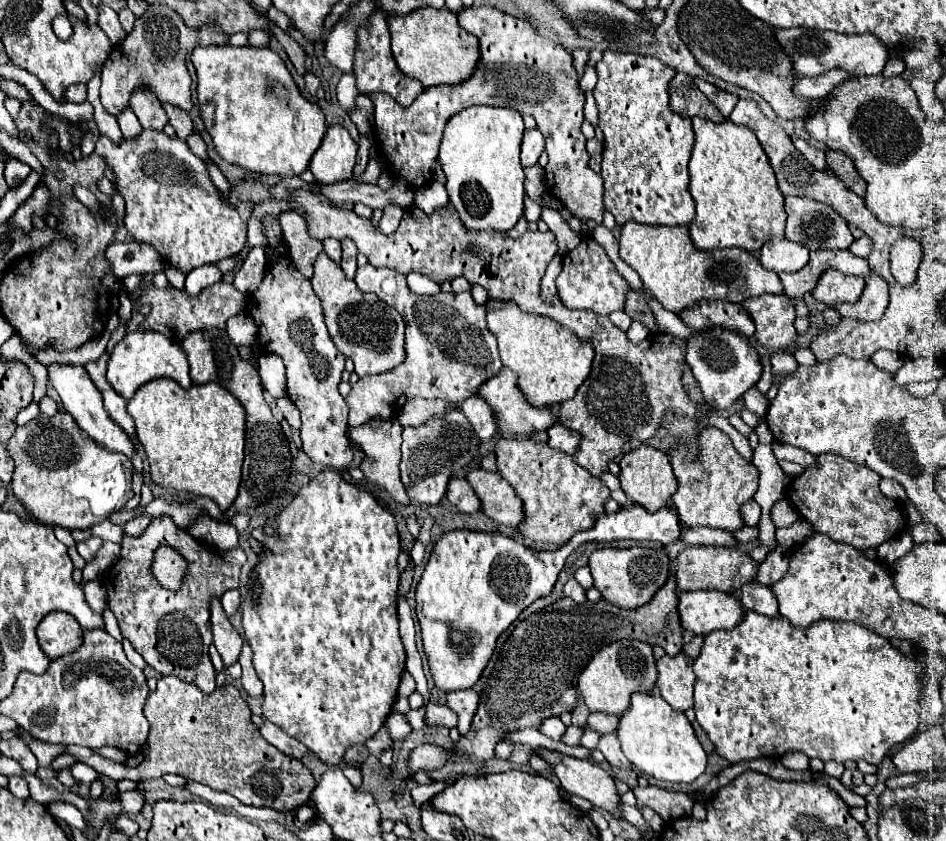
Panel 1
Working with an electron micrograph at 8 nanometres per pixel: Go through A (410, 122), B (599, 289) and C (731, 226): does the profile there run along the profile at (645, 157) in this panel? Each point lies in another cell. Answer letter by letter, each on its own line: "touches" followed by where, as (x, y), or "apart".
A: touches (603, 191)
B: apart
C: touches (688, 173)

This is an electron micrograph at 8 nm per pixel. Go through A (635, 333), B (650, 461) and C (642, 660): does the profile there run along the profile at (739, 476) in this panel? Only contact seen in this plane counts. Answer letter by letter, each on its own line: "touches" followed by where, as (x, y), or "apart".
A: apart
B: touches (674, 475)
C: apart

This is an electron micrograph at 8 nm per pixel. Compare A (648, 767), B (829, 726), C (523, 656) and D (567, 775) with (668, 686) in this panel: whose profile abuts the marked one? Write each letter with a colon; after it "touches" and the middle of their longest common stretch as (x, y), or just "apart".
A: touches (668, 703)
B: touches (694, 683)
C: touches (674, 655)
D: apart

